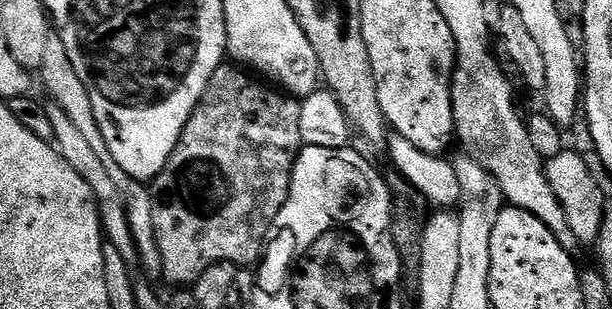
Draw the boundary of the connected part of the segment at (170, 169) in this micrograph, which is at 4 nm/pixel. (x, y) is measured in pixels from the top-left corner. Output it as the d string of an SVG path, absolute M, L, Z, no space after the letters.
M238 65L219 66L197 108L189 116L181 140L177 140L177 148L173 148L165 168L150 183L149 197L153 204L155 239L161 252L162 277L168 278L172 287L190 287L205 268L218 262L258 263L273 220L289 196L291 173L303 146L301 105L294 97L254 80L259 81Z

